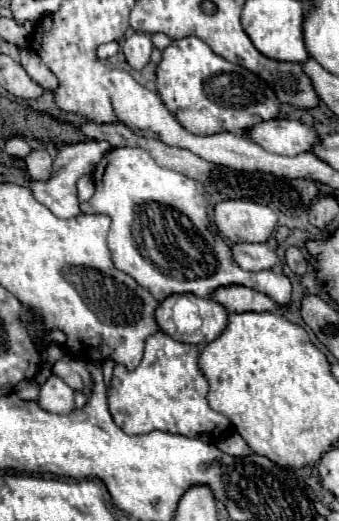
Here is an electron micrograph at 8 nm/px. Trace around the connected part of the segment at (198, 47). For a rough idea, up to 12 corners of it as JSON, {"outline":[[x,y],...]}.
{"outline":[[174,39],[156,91],[186,131],[246,137],[276,119],[272,87]]}

